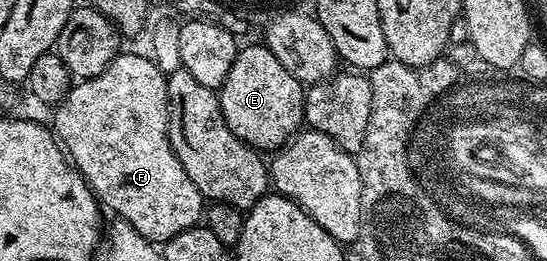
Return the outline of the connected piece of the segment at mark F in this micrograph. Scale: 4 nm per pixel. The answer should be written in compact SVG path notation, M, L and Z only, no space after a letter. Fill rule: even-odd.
M119 52L117 59L100 75L88 77L71 84L69 93L66 94L66 97L53 110L53 113L55 113L52 129L67 158L72 162L74 168L82 174L82 178L90 184L90 189L99 202L107 210L110 208L114 212L114 215L117 215L121 220L127 221L132 227L136 227L136 231L140 231L140 235L144 235L144 239L155 243L165 243L172 240L176 235L195 228L203 220L204 198L200 190L196 187L196 183L192 183L192 179L188 179L188 171L182 166L178 156L175 155L174 148L170 142L170 100L168 99L168 87L166 86L167 74L162 73L157 63L149 56L141 57L138 53L126 52Z

